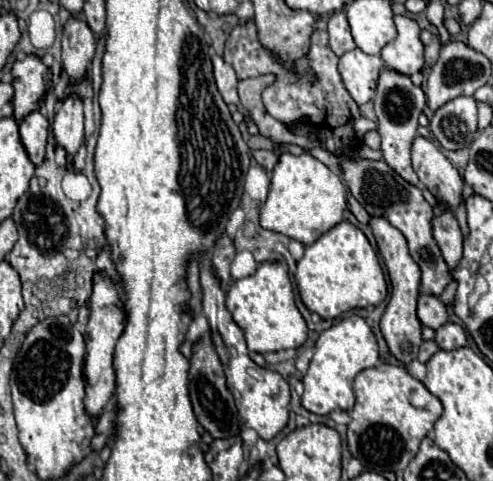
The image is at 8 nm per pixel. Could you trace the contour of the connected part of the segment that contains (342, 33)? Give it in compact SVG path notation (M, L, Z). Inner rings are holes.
M342 10L334 12L330 16L330 20L328 20L328 34L330 34L330 48L338 56L342 56L344 52L356 48L356 44L352 40L352 34L350 34L350 26L348 26L346 14Z

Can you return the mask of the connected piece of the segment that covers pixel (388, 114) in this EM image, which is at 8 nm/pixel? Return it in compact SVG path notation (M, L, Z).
M392 70L382 72L380 82L378 82L378 90L376 90L376 96L374 96L374 110L376 110L376 116L378 116L378 132L382 136L380 152L386 160L386 164L396 174L400 174L406 182L410 182L414 186L420 186L420 180L418 180L418 176L416 176L416 172L412 170L412 164L410 164L410 146L412 146L412 140L416 136L418 116L422 114L424 106L426 106L426 98L424 98L422 88L414 86L408 76L392 72Z

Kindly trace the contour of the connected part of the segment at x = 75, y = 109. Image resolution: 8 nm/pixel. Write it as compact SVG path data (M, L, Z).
M70 94L56 110L56 118L52 122L52 132L68 156L76 156L78 148L84 144L84 112L82 100L78 94Z

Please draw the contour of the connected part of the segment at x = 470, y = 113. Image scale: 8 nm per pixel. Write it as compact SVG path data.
M458 96L446 102L430 118L430 130L444 150L462 150L476 134L476 100Z

